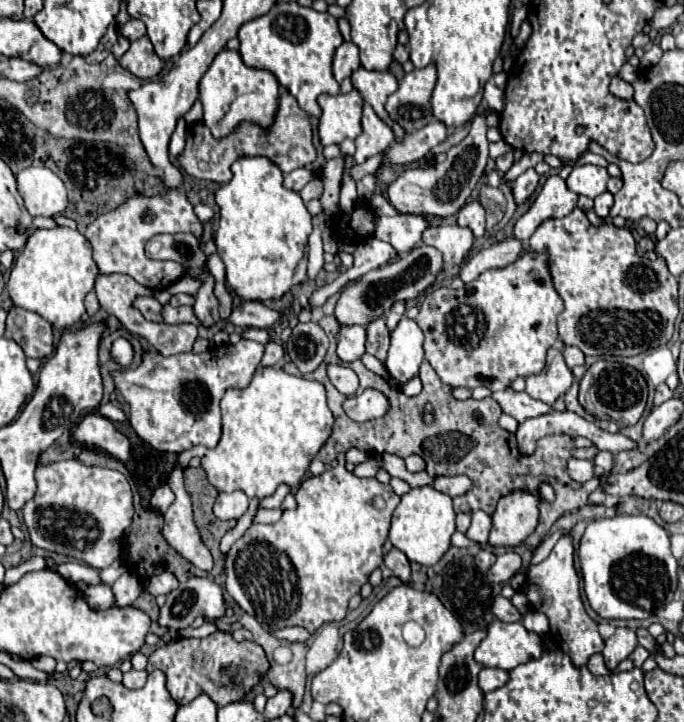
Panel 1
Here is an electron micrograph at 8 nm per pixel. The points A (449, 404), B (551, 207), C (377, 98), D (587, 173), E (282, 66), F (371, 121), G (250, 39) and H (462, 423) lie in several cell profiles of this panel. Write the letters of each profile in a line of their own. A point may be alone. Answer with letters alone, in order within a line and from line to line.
A H
B
C
D
E G
F

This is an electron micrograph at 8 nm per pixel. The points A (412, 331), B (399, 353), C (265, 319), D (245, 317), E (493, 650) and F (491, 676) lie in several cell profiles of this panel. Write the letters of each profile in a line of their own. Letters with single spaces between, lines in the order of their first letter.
A B
C D
E
F

